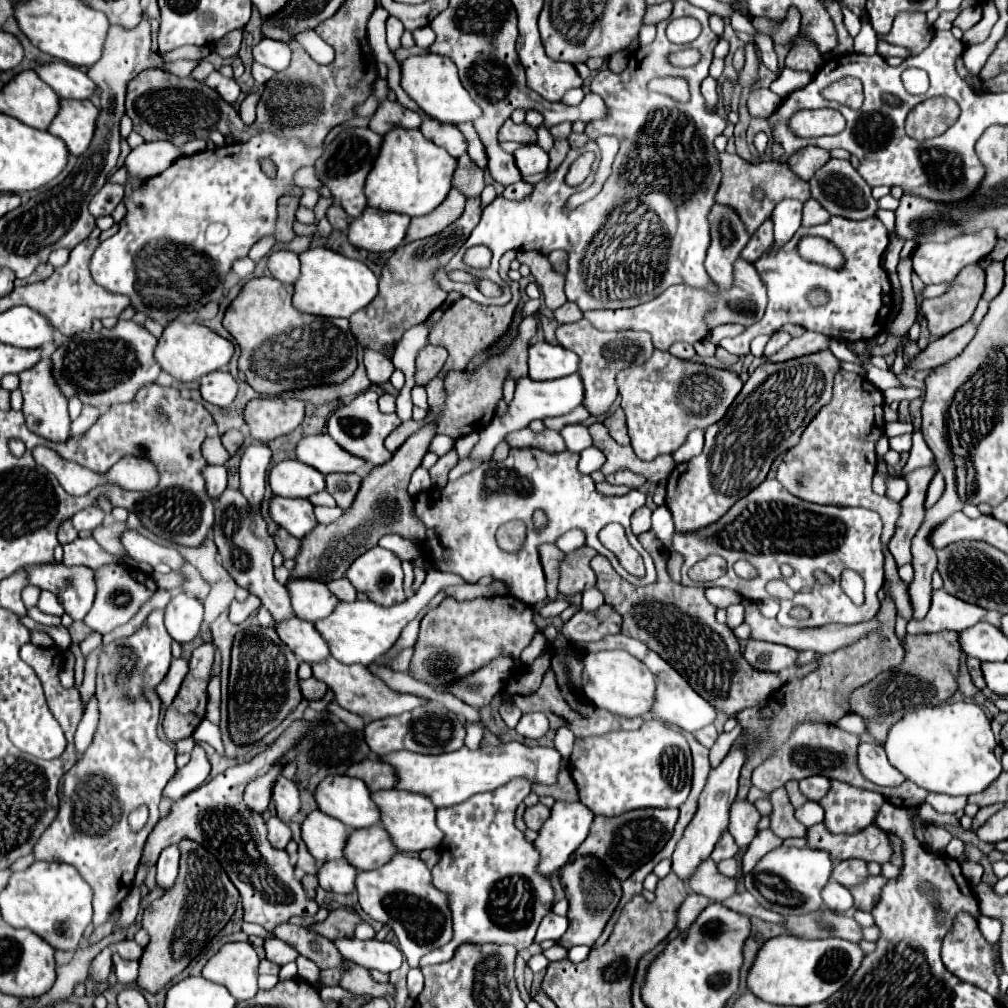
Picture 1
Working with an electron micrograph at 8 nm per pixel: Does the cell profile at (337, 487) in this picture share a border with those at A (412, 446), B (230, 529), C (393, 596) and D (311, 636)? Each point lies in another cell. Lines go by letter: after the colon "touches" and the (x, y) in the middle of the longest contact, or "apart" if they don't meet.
A: touches (354, 496)
B: apart
C: apart
D: apart

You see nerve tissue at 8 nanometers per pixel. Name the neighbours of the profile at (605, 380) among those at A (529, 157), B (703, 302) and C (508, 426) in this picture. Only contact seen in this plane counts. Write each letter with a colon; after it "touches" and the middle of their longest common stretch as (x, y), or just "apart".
A: apart
B: touches (621, 330)
C: touches (582, 385)

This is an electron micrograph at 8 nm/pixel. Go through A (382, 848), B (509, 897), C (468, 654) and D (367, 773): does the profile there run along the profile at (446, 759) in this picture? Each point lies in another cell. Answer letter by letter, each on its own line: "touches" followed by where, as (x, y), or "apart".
A: apart
B: touches (486, 790)
C: apart
D: touches (393, 770)

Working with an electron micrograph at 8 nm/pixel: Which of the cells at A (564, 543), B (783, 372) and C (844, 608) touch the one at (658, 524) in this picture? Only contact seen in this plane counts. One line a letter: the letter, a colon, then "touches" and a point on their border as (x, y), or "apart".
A: apart
B: touches (671, 516)
C: touches (670, 539)

